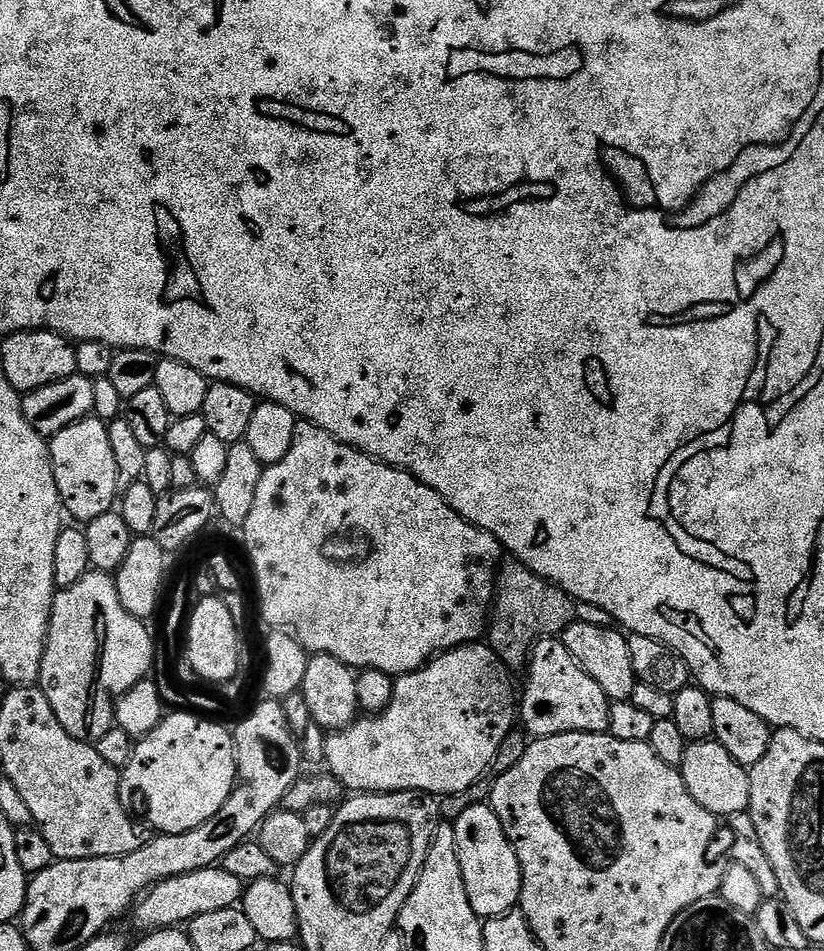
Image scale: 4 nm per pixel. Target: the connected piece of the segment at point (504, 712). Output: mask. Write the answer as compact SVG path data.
M473 642L451 648L449 652L441 652L440 655L432 657L424 667L405 676L395 677L394 698L390 698L390 706L386 706L386 710L377 712L375 715L368 714L363 718L358 718L343 732L334 732L327 737L328 741L324 744L324 760L328 763L325 764L327 771L331 772L334 778L338 778L341 785L352 794L423 792L439 798L450 794L458 794L462 790L474 786L474 782L485 779L486 773L484 771L495 765L496 755L502 746L502 742L506 742L506 738L512 733L518 720L518 696L517 693L512 693L512 680L508 676L511 676L510 669L500 661L500 655L487 643Z

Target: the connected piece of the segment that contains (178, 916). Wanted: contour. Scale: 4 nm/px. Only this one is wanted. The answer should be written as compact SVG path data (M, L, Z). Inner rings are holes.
M222 866L194 870L190 874L172 876L148 889L135 905L134 913L136 912L136 920L144 930L170 928L190 921L198 914L211 914L213 910L237 907L241 903L245 887L245 881L234 878L234 874L230 874Z

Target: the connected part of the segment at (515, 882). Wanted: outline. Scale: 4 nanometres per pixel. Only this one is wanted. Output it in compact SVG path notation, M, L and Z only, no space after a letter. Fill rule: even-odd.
M491 803L475 804L470 806L470 810L462 810L454 823L462 882L466 882L466 898L470 898L474 914L481 918L505 916L520 903L522 874L518 854L506 838L506 830L502 830L498 814L494 814Z

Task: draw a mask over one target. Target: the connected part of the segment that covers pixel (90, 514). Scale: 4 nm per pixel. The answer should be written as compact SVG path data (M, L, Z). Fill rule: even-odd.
M91 415L85 420L66 426L66 430L58 430L58 434L51 437L48 445L48 457L54 470L54 482L58 486L60 506L71 519L72 516L76 519L73 521L87 522L94 518L102 518L102 514L117 507L118 493L121 491L118 486L118 465L114 463L114 450L110 447L110 434L105 421Z

